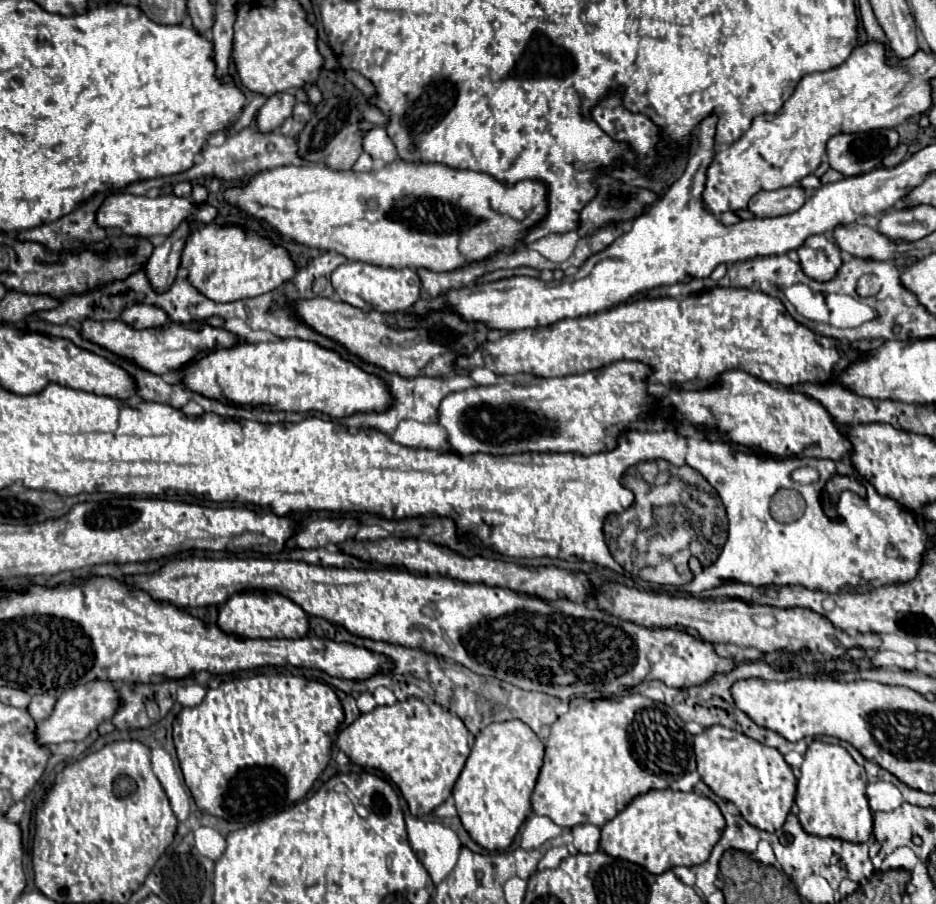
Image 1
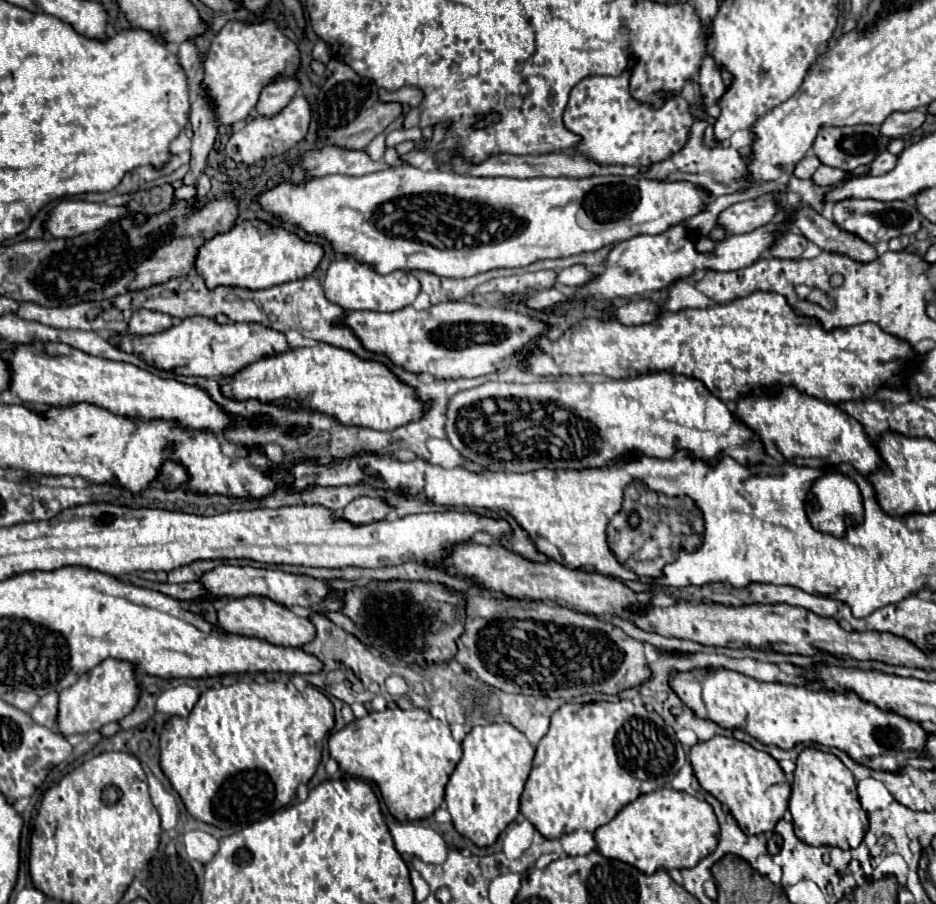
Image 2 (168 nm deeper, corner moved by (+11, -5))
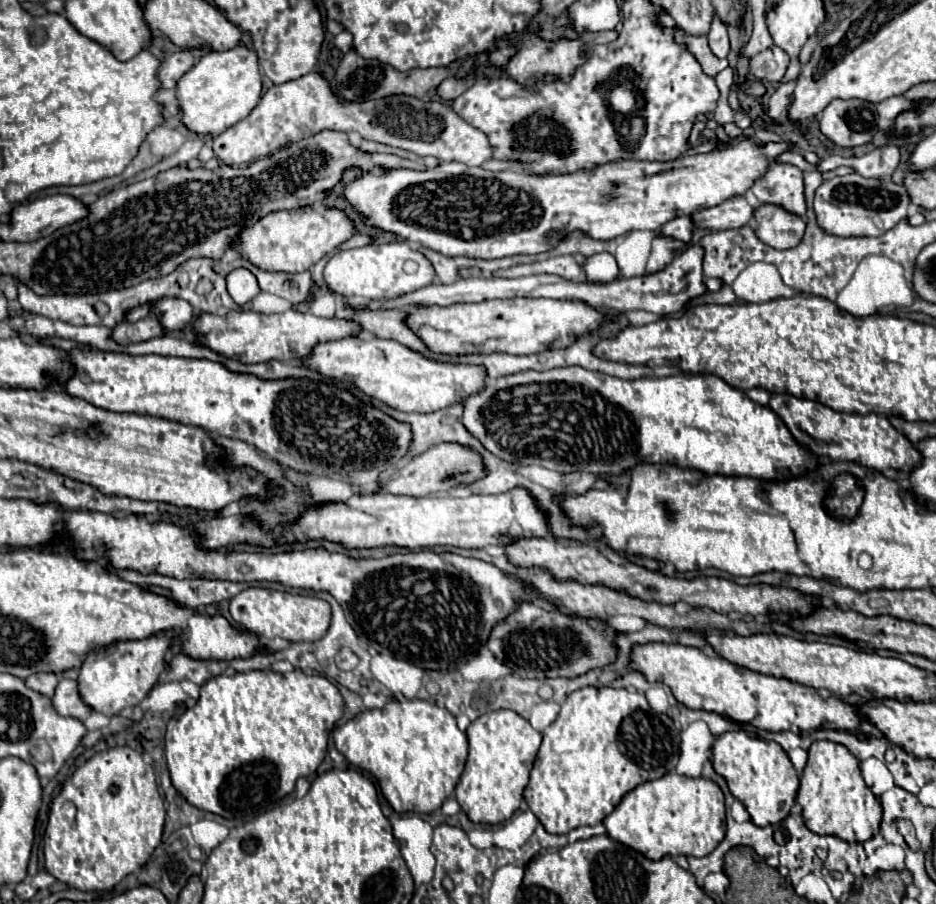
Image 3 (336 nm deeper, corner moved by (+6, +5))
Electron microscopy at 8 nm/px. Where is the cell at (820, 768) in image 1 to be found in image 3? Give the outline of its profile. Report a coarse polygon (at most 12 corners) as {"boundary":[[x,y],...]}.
{"boundary":[[816,741],[798,805],[818,835],[872,839],[882,805],[858,759]]}

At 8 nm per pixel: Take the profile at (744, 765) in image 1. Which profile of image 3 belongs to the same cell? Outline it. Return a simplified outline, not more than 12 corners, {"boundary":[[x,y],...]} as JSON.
{"boundary":[[724,733],[716,773],[758,827],[788,817],[800,777],[776,741]]}

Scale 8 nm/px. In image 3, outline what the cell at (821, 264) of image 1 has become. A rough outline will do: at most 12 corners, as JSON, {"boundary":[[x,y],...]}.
{"boundary":[[778,207],[754,209],[760,241],[774,249],[796,247],[804,219]]}

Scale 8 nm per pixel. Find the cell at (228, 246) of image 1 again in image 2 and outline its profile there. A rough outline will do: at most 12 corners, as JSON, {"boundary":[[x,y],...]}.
{"boundary":[[237,223],[199,247],[207,287],[303,279],[323,257],[283,227]]}

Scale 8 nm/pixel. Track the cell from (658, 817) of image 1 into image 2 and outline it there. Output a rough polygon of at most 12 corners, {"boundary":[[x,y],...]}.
{"boundary":[[671,787],[595,831],[597,851],[651,875],[695,867],[713,807]]}

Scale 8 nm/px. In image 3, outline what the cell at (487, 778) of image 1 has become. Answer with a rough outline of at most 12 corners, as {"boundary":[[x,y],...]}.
{"boundary":[[500,709],[466,729],[456,799],[470,821],[510,819],[542,735]]}

